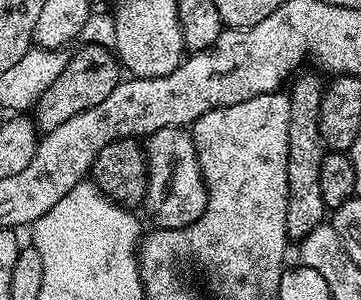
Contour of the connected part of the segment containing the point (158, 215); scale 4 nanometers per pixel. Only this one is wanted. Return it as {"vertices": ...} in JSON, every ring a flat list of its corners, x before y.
{"vertices":[[183,126,158,128,158,132,147,135,148,187,143,209,148,210,155,225,162,230,185,230,202,212,206,212,206,184,191,133]]}

